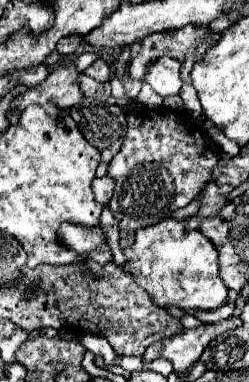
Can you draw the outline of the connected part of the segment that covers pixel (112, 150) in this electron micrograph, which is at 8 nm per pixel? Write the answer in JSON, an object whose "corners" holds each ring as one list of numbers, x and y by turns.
{"corners":[[82,102,70,108,70,116,76,120,82,136,100,152,102,164,98,164,96,176,104,176,108,162,118,154,126,134,126,114,116,104,108,102]]}

